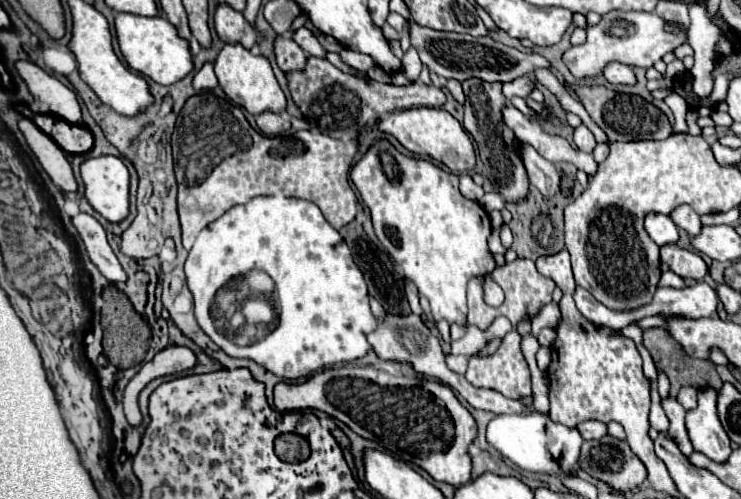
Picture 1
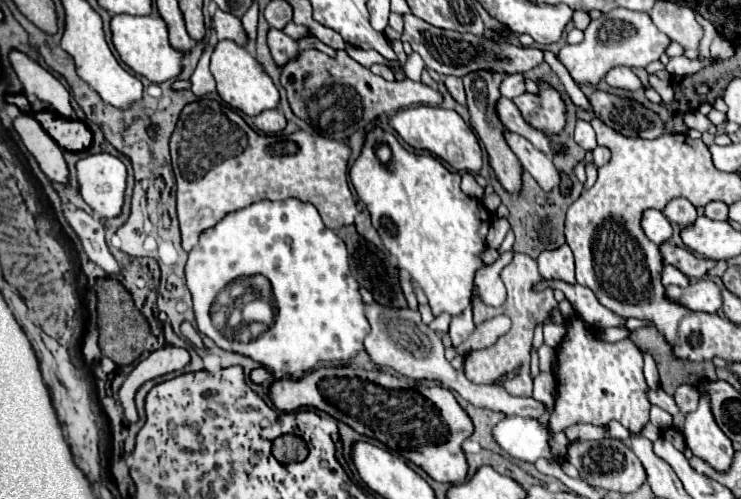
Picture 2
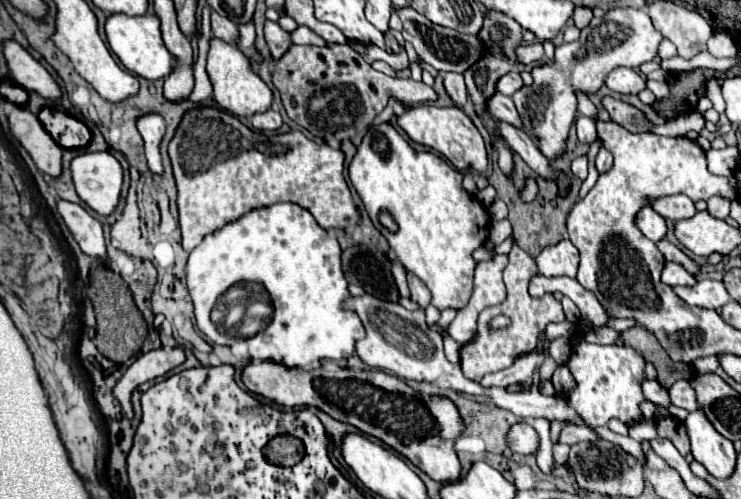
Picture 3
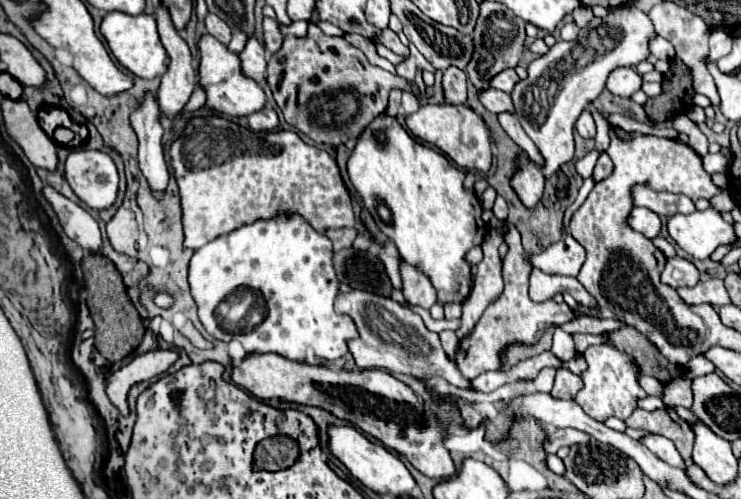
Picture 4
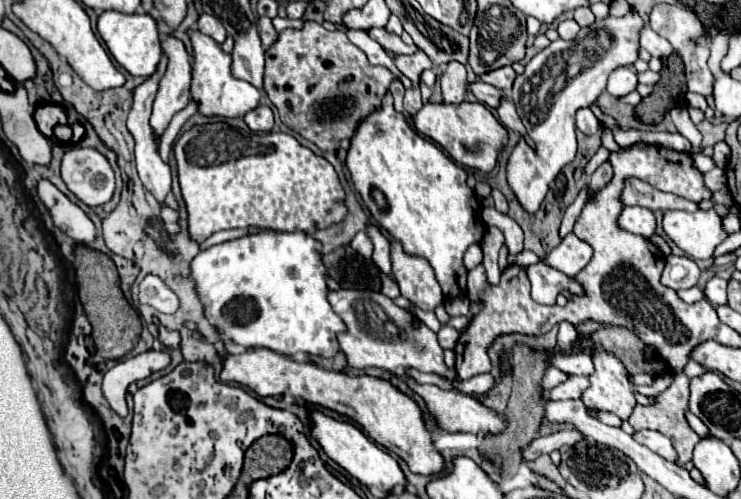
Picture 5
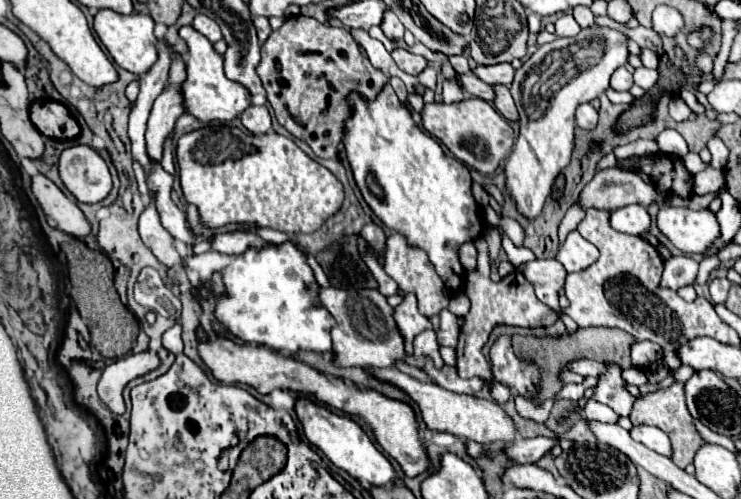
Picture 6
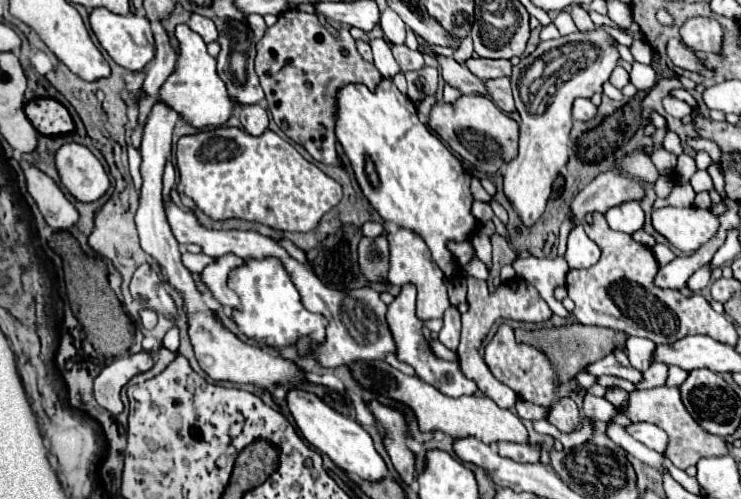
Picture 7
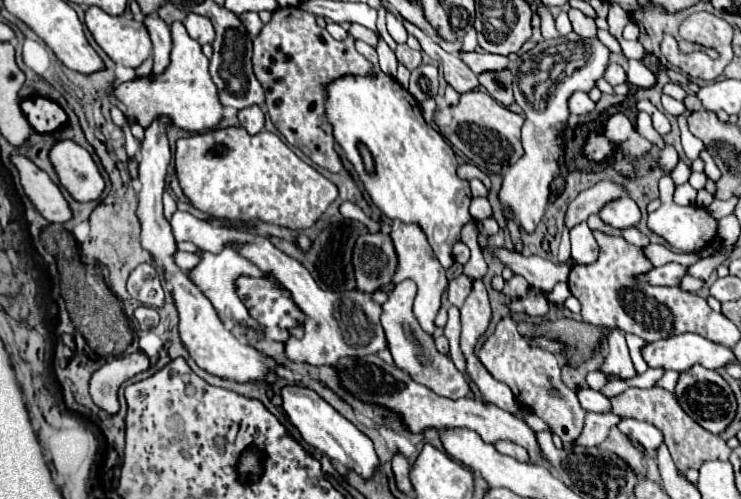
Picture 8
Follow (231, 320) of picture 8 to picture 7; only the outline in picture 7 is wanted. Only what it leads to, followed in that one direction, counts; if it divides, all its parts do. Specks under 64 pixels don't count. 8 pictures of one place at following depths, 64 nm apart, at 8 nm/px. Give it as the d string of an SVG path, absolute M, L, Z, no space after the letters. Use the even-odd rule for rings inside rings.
M222 256L216 260L216 264L210 264L202 272L202 280L210 286L214 298L226 308L240 308L240 302L236 300L234 292L228 288L226 280L228 280L230 268L236 268L236 264L242 264L242 262L244 260L240 260L238 256Z

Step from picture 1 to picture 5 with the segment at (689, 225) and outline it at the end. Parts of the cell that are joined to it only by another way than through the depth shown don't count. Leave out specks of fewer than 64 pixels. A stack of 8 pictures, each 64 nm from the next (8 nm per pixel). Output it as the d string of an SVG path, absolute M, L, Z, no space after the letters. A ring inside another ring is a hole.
M628 180L624 188L624 204L626 206L644 206L650 210L684 210L684 212L696 212L698 206L682 196L666 194L650 184L644 184L642 180Z

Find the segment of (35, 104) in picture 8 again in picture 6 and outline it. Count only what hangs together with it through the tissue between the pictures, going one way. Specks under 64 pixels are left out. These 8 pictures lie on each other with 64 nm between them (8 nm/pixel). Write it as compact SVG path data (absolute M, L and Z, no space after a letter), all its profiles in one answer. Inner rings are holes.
M52 100L34 102L30 108L34 126L52 140L74 140L80 134L78 122L68 114L66 106Z

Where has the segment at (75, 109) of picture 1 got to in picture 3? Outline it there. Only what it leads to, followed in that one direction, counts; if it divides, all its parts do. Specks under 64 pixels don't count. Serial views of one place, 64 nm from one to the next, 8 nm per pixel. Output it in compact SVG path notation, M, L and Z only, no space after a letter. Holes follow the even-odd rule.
M18 42L4 44L4 56L12 74L12 80L28 92L36 92L46 100L58 100L62 96L60 86L48 74L48 70L36 62Z

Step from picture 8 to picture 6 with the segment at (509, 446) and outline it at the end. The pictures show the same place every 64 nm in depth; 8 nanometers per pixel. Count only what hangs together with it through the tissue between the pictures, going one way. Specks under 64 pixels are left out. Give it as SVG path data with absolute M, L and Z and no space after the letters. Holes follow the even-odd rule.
M528 438L528 440L516 440L506 446L506 454L518 462L518 464L532 464L540 460L546 452L550 452L558 444L558 438Z

